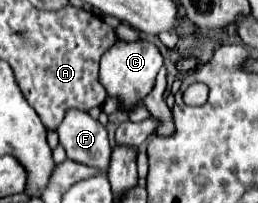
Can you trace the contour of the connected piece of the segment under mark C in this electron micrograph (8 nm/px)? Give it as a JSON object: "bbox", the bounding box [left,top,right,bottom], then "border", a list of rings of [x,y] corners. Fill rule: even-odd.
{"bbox":[99,39,163,111],"border":[[[117,39],[117,43],[101,57],[99,79],[103,81],[103,87],[107,89],[107,93],[119,97],[123,101],[123,109],[129,111],[153,89],[153,83],[161,65],[163,65],[163,55],[155,43],[145,39],[139,39],[139,41]]]}

